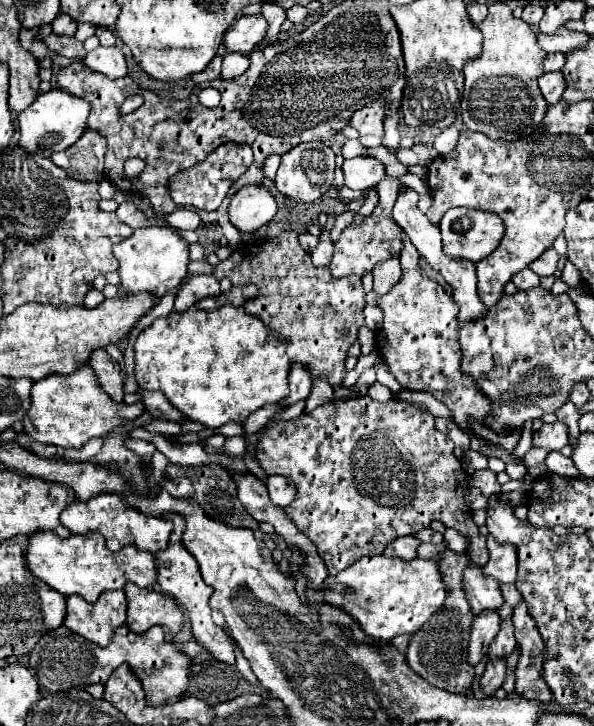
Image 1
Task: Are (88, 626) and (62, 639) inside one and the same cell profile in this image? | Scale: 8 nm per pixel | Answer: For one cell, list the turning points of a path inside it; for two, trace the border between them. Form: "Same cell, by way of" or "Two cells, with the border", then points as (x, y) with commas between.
Two cells, with the border (63, 626), (67, 627), (69, 631), (96, 643), (99, 647), (110, 645), (115, 636), (115, 631), (119, 630), (119, 627), (126, 626)

